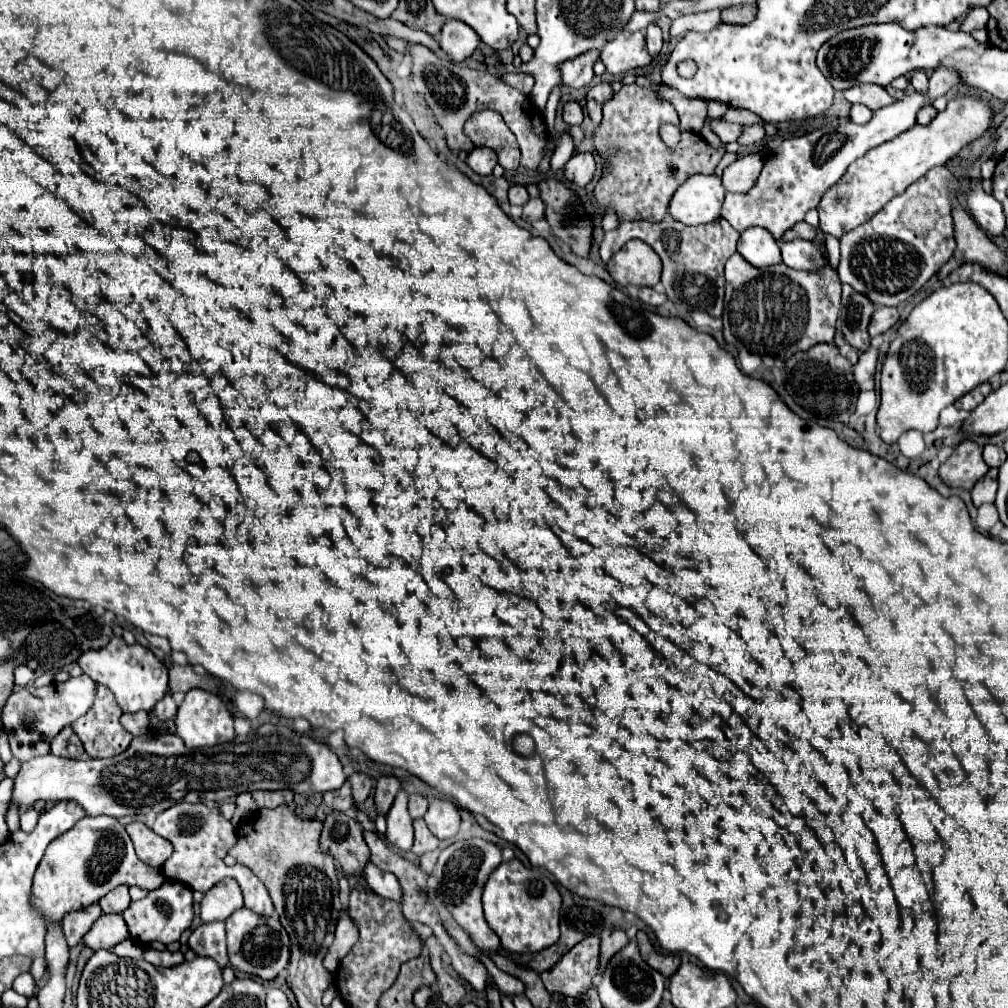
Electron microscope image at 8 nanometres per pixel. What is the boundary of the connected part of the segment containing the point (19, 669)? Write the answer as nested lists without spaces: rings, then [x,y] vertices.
[[[16,666],[14,678],[16,678],[16,684],[18,684],[18,686],[26,686],[26,684],[34,678],[34,672],[32,672],[28,666]]]

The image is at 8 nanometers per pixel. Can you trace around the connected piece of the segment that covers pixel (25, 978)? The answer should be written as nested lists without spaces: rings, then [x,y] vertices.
[[[26,972],[26,974],[20,974],[16,980],[14,980],[14,984],[12,984],[12,990],[14,992],[18,992],[18,994],[22,994],[22,996],[26,996],[28,1000],[34,996],[34,990],[36,990],[36,982],[34,982],[34,978]]]

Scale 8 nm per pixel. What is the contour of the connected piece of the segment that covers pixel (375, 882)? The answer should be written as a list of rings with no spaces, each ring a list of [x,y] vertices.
[[[366,862],[366,866],[362,868],[362,876],[364,876],[364,882],[382,898],[390,898],[390,900],[402,898],[402,890],[394,874],[380,870],[372,862]]]

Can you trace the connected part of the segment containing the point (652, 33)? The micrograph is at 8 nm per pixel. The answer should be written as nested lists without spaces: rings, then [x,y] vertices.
[[[650,24],[646,28],[646,44],[648,44],[650,56],[658,56],[660,48],[662,48],[662,30],[660,30],[660,26]]]

